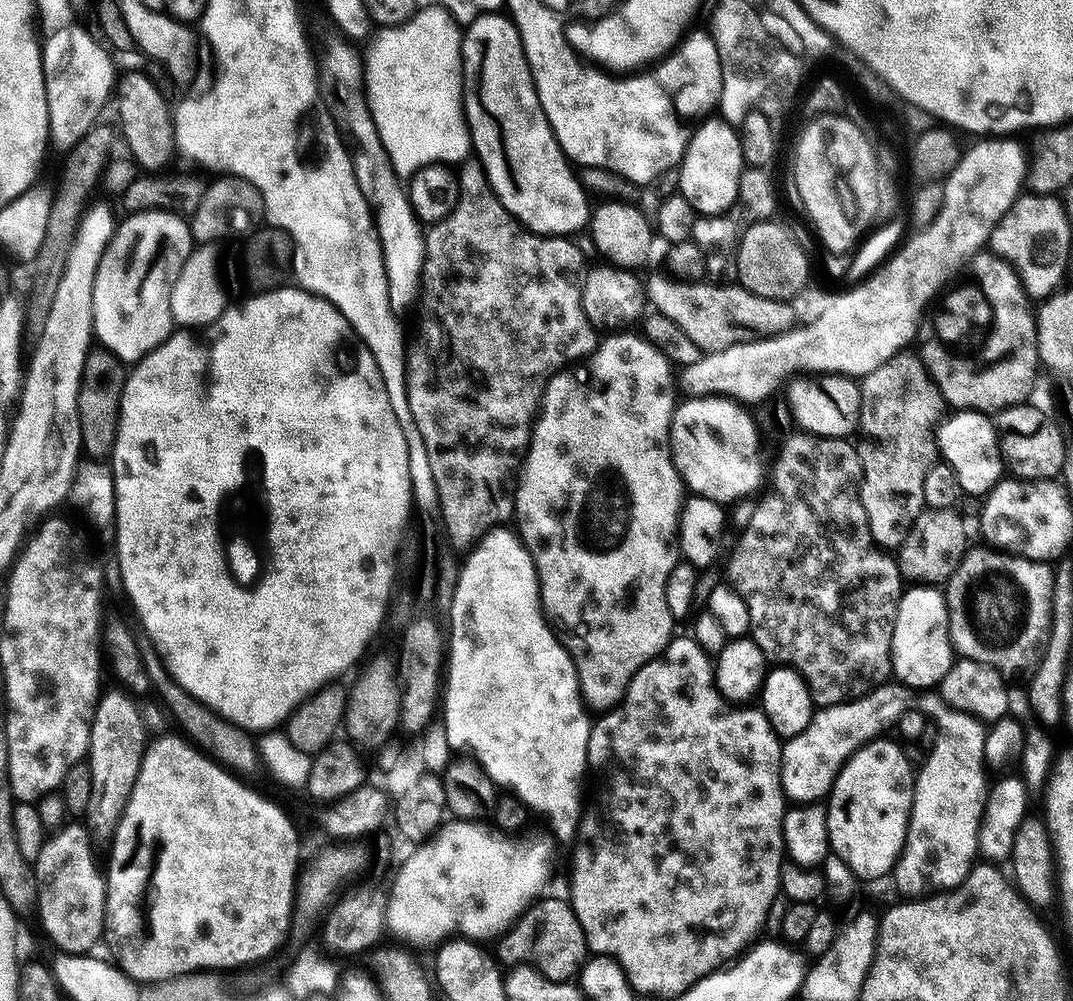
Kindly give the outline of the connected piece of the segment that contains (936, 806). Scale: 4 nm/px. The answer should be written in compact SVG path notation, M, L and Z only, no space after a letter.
M936 690L917 691L913 700L879 696L849 700L847 704L835 704L829 708L817 707L806 730L783 741L780 781L785 797L796 804L823 801L831 792L840 769L856 753L857 747L877 739L887 724L889 727L906 710L916 708L936 725L934 759L940 764L952 764L956 760L956 768L930 769L928 800L913 799L904 848L894 869L896 888L904 898L919 898L957 888L968 877L977 859L980 819L984 817L984 804L990 791L990 780L984 777L985 725L976 717L947 704Z

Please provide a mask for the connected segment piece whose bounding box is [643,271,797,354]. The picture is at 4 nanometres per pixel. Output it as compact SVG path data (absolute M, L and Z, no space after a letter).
M656 272L649 280L643 281L647 303L651 307L653 304L656 307L653 309L659 315L682 326L682 330L686 330L686 335L690 337L690 342L697 344L701 353L726 350L726 346L734 346L737 342L749 338L777 336L797 323L793 305L787 300L762 298L741 288L736 282L708 284L709 282L678 280L661 272Z

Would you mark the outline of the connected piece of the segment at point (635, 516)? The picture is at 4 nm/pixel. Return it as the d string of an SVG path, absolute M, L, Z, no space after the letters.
M620 330L615 334L608 334L605 336L608 337L606 337L605 340L603 337L603 339L597 343L596 349L593 350L591 356L587 357L583 362L577 363L575 366L569 366L557 372L555 376L550 378L550 382L544 391L544 399L536 417L536 423L532 425L532 436L528 440L528 451L524 453L523 461L514 481L514 528L520 539L524 541L526 550L530 554L530 558L536 567L536 577L540 583L540 607L543 608L545 617L548 623L551 624L556 637L558 637L561 644L564 645L564 649L570 654L570 658L574 662L576 673L578 674L580 695L583 696L585 705L592 710L595 710L595 708L600 708L599 710L615 708L616 705L619 704L621 698L626 694L628 684L634 678L634 674L638 674L638 670L643 664L650 662L655 656L659 656L660 653L664 651L664 647L674 638L674 631L672 632L674 621L670 614L670 606L666 606L666 582L670 578L670 570L674 570L674 566L681 563L682 560L678 537L680 534L680 509L684 507L684 501L686 499L684 479L680 477L680 471L676 469L676 463L672 460L672 416L676 413L676 405L678 403L678 397L676 397L676 384L678 388L678 380L677 377L676 380L672 377L674 365L672 361L668 359L668 356L663 349L649 340L644 334L635 336L635 334L632 333L632 330Z

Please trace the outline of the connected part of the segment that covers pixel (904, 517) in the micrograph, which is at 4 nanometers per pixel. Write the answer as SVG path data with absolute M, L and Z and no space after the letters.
M905 350L898 353L894 358L890 358L886 362L882 362L882 366L878 366L878 370L870 370L870 374L866 374L860 381L860 422L858 425L859 435L864 435L865 440L856 444L856 452L860 456L860 465L862 466L862 475L860 475L860 501L862 502L862 510L866 512L868 519L868 530L872 535L872 541L876 547L881 550L899 549L900 543L908 537L908 532L912 528L912 523L918 518L918 514L923 512L924 499L922 498L922 481L926 478L926 470L930 470L930 466L937 463L938 453L936 450L936 427L940 425L940 421L946 415L946 405L944 395L938 390L938 386L933 382L932 377L928 374L928 367L924 365L924 361L920 359L915 351Z

